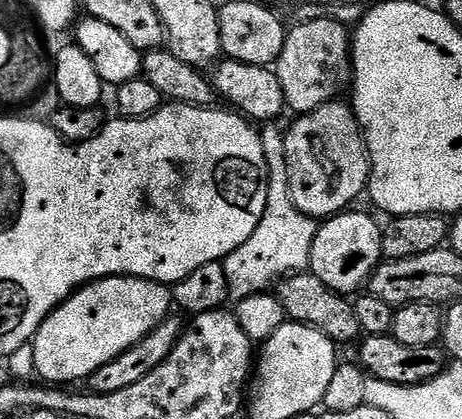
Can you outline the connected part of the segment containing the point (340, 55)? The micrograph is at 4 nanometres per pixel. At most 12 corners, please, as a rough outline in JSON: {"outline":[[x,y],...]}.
{"outline":[[336,20],[287,29],[274,71],[303,114],[353,79],[350,32]]}

